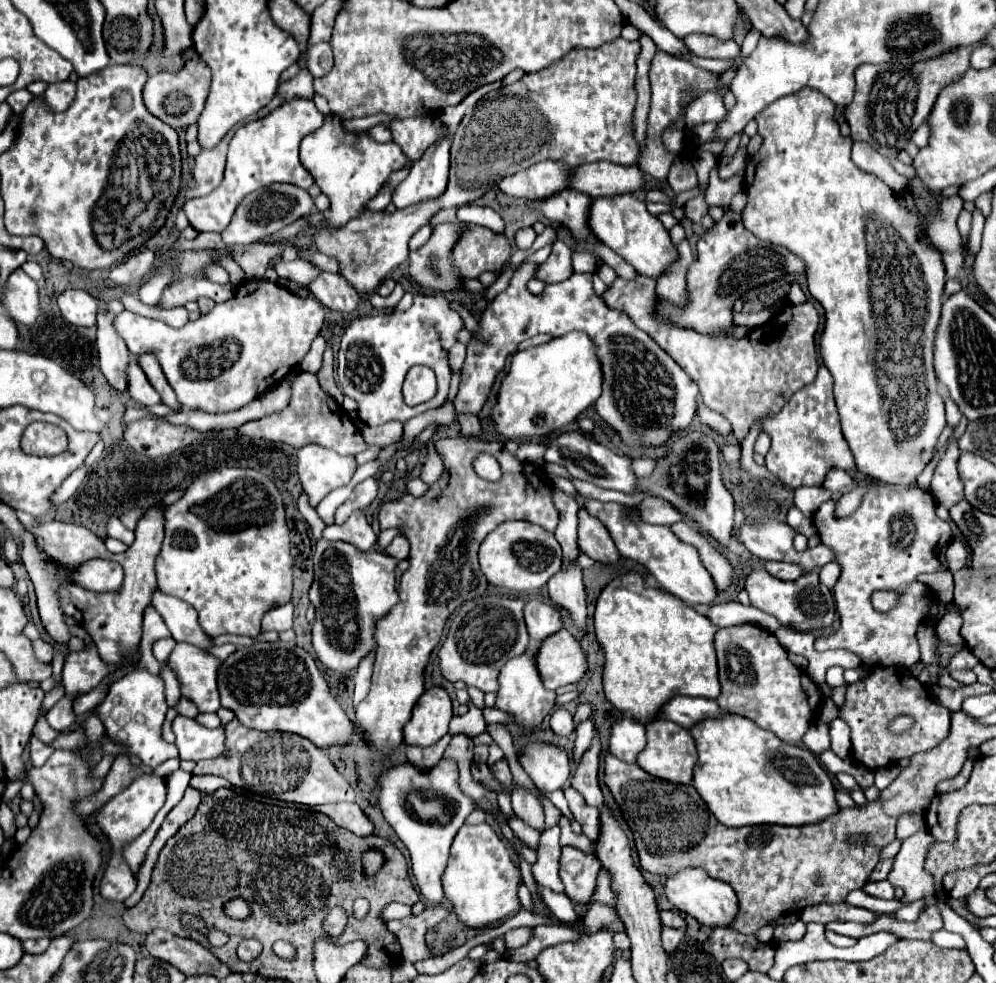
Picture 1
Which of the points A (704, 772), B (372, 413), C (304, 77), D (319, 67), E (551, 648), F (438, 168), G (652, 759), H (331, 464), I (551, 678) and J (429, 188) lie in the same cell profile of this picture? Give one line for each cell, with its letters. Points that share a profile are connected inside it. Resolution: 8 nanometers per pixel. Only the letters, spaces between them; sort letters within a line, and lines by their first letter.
A
B
C
D
E I
F J
G
H

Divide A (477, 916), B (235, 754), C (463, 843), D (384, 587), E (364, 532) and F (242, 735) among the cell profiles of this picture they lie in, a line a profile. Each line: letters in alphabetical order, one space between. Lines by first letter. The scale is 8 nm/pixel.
A C
B F
D
E

